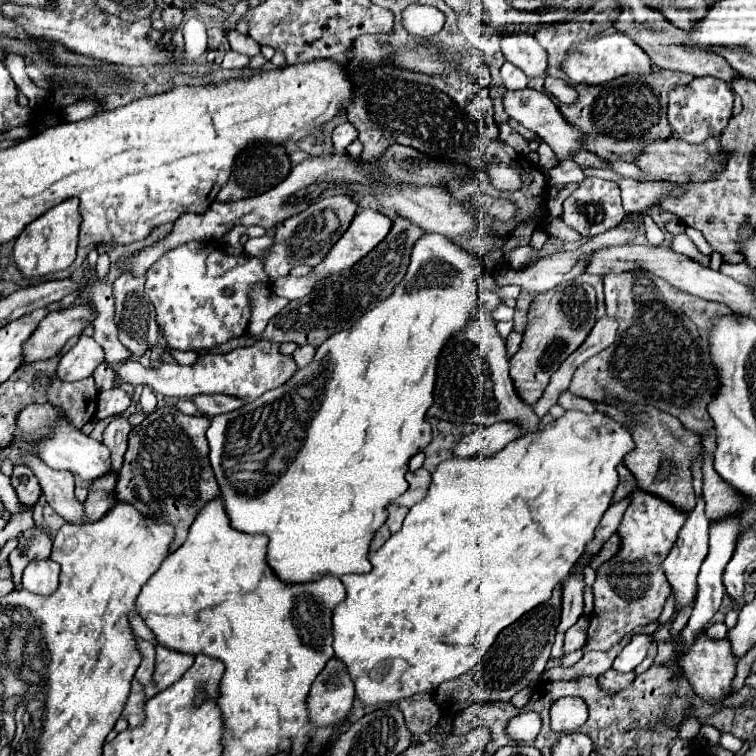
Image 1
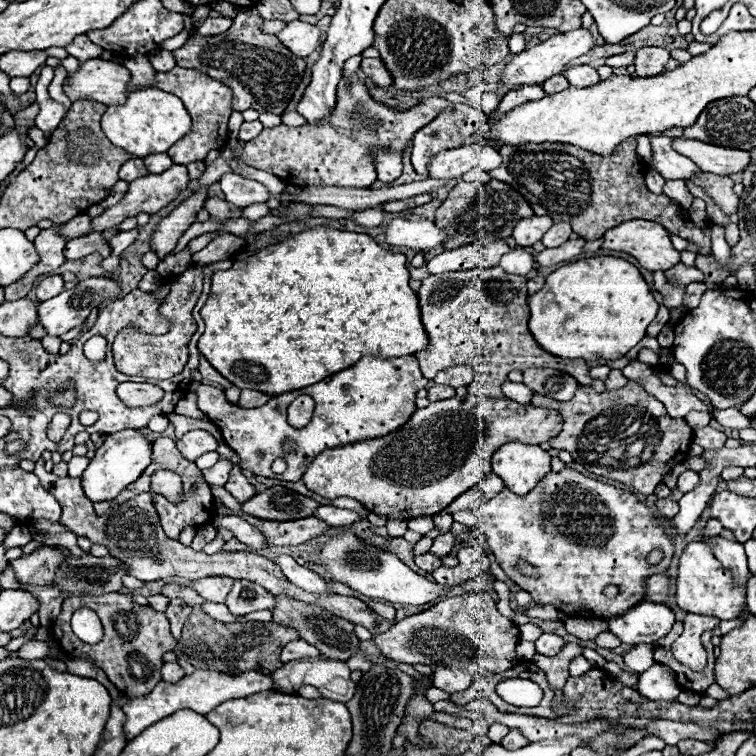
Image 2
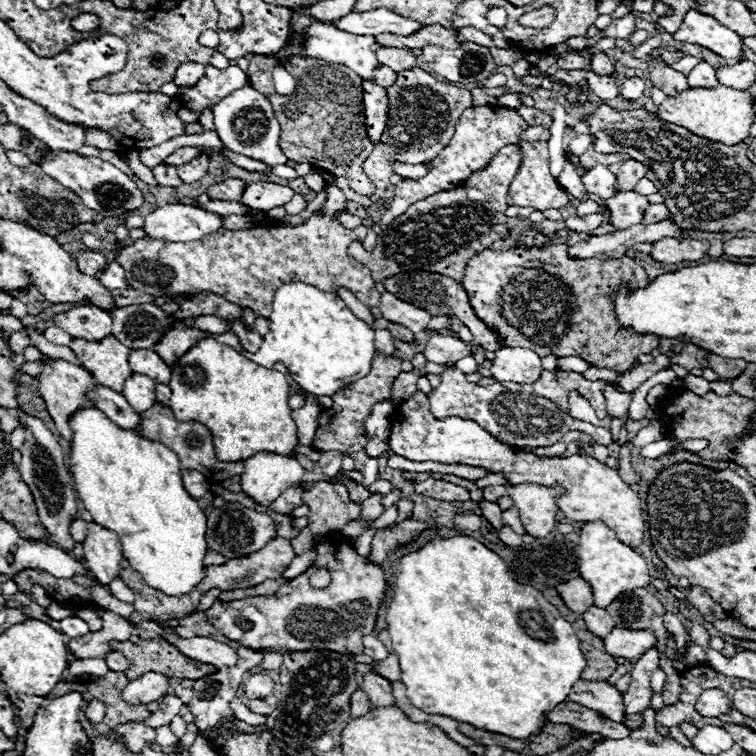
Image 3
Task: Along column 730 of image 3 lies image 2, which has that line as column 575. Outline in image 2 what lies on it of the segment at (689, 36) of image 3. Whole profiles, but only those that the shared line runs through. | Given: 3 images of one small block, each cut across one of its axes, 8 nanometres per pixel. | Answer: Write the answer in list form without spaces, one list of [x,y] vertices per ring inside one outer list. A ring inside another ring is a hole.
[[[578,28],[578,30],[572,30],[572,32],[564,32],[564,34],[558,34],[558,36],[552,36],[550,40],[538,44],[538,46],[532,46],[520,54],[516,54],[512,58],[512,62],[504,68],[502,72],[502,84],[494,90],[494,94],[508,94],[512,90],[520,90],[524,86],[540,86],[544,80],[548,80],[550,76],[556,76],[560,74],[562,66],[566,66],[570,60],[586,54],[588,50],[592,50],[596,44],[594,44],[594,38],[588,30],[584,28]]]

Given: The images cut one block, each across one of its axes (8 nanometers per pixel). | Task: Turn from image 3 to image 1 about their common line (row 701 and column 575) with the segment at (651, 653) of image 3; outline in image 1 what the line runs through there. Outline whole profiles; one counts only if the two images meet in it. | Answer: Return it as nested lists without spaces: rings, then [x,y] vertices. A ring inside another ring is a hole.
[[[582,616],[568,632],[564,638],[564,654],[570,654],[574,650],[580,650],[586,642],[586,630],[588,630],[588,616]]]

